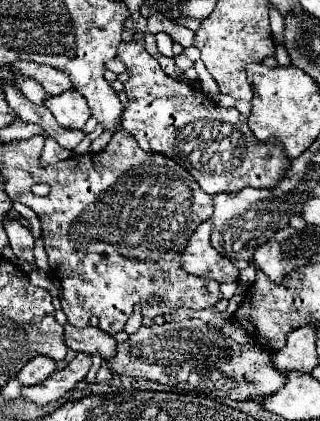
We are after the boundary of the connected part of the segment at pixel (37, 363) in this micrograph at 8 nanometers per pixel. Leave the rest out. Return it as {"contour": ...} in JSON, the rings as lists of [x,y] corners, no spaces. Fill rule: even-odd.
{"contour":[[[39,355],[39,357],[33,357],[17,375],[17,379],[23,383],[23,385],[37,385],[39,381],[45,381],[51,373],[55,371],[55,361]]]}

